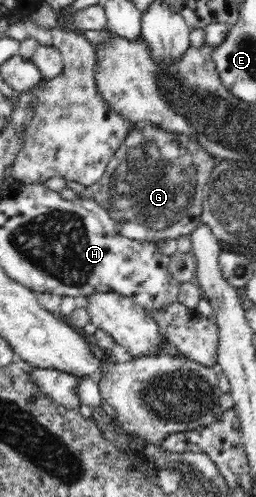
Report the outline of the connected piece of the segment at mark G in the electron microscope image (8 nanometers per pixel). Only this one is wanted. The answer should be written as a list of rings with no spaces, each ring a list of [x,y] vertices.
[[[141,125],[127,132],[123,143],[110,158],[104,176],[96,184],[86,188],[77,182],[66,181],[65,187],[85,200],[94,199],[105,208],[110,218],[120,224],[119,232],[122,236],[130,240],[160,244],[166,240],[177,241],[182,236],[190,236],[198,224],[202,223],[204,190],[217,163],[218,160],[208,154],[193,137],[184,133],[162,132],[151,125]]]

